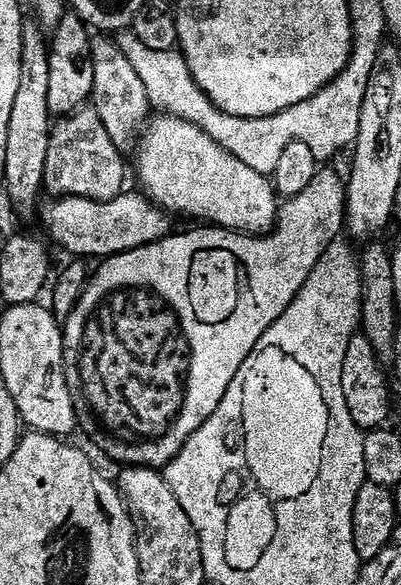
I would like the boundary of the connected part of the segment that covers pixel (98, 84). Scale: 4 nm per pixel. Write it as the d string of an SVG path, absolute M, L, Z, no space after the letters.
M98 38L91 43L90 57L92 58L92 82L94 95L92 107L108 131L108 136L116 148L123 154L131 153L139 143L152 116L148 90L144 90L144 82L140 82L140 74L132 70L132 62L124 58L121 47L109 44L109 39Z

